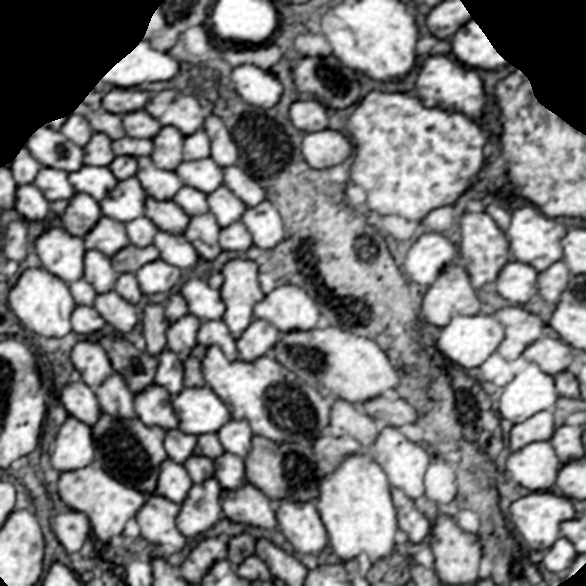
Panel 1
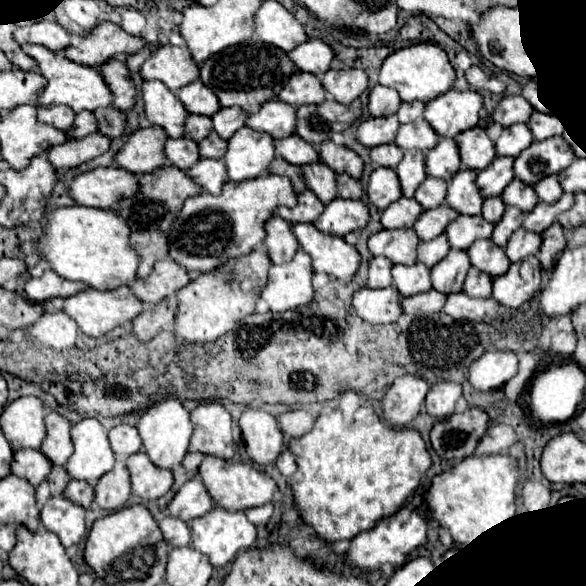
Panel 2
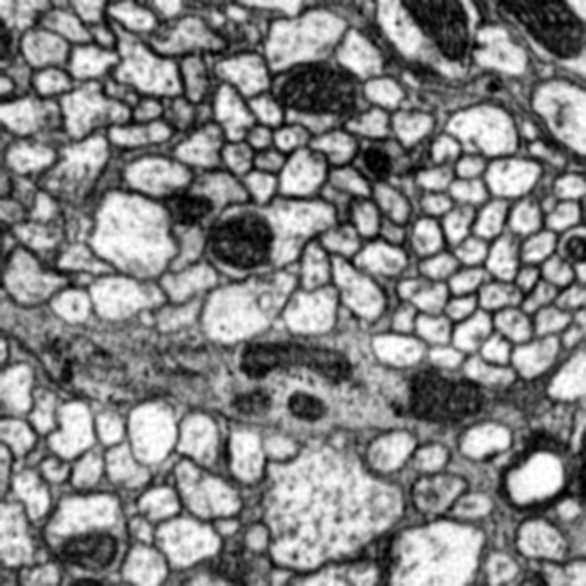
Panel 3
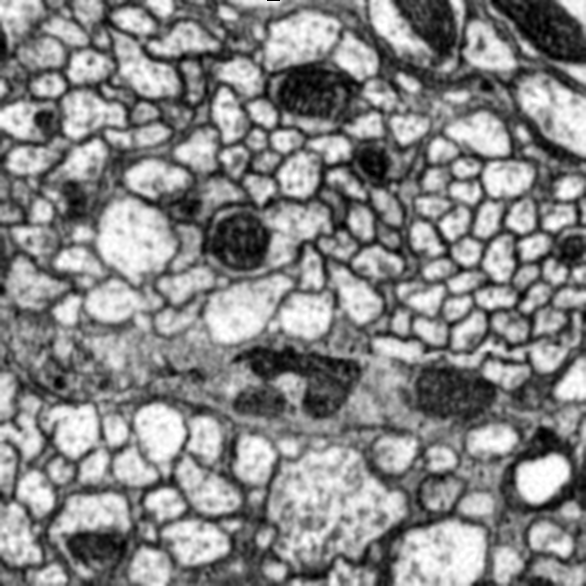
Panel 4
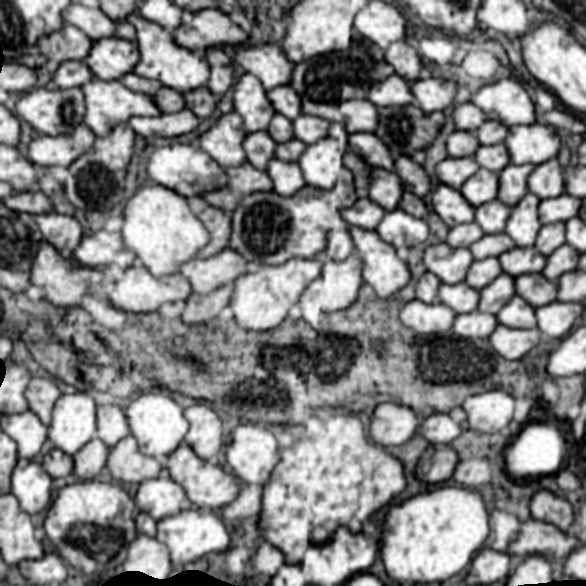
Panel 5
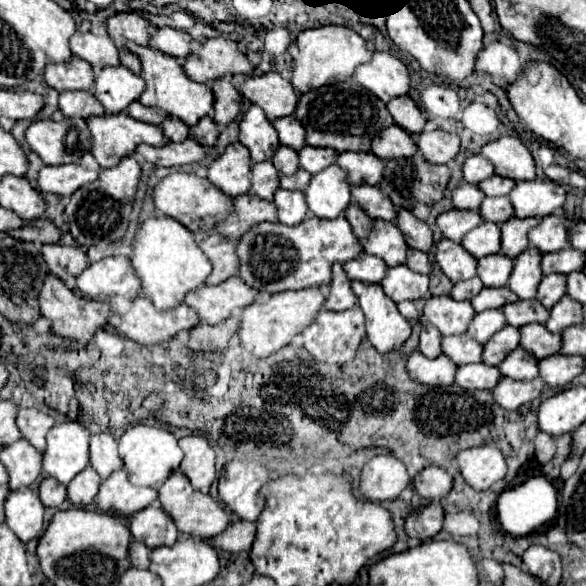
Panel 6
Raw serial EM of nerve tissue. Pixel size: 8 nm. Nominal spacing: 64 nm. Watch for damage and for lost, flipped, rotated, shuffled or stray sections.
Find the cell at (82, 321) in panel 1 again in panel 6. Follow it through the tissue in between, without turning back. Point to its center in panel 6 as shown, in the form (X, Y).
(477, 169)

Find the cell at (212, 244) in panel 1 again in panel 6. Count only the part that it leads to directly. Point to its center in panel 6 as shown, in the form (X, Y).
(449, 316)

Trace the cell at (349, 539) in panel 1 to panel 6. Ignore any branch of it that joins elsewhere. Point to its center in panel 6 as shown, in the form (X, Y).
(166, 256)

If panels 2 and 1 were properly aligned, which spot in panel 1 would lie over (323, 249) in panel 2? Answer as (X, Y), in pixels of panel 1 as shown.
(239, 294)

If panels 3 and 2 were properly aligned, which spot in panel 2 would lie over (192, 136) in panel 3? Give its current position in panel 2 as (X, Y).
(139, 140)

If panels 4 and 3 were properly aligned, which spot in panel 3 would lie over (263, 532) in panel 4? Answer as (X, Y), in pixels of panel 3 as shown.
(254, 534)

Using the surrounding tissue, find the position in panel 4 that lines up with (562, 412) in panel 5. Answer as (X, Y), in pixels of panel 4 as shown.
(560, 444)

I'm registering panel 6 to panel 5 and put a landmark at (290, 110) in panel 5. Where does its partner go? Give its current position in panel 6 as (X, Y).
(290, 139)

